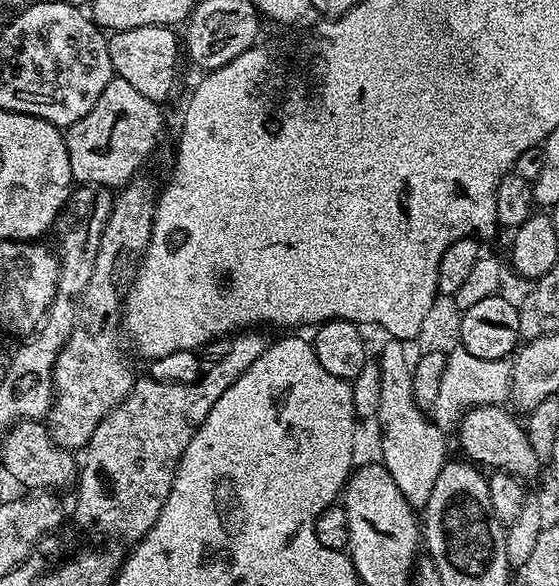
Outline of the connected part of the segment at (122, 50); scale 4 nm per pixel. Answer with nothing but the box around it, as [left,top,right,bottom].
[108,26,182,102]

